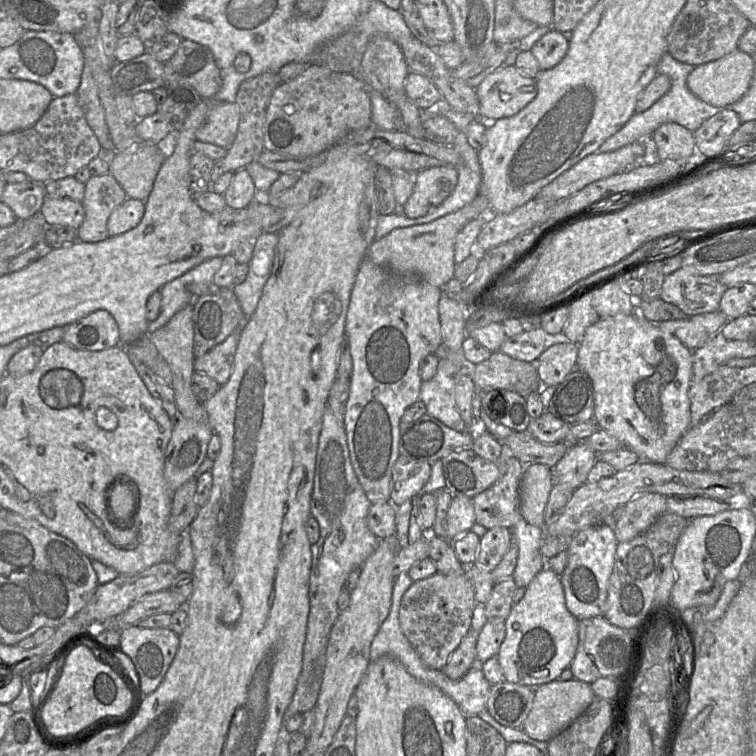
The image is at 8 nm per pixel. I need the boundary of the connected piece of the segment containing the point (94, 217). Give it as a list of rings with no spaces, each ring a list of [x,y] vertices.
[[[110,173],[91,176],[85,184],[85,196],[81,202],[85,211],[82,225],[77,229],[78,240],[96,243],[109,237],[108,219],[113,210],[128,196]]]

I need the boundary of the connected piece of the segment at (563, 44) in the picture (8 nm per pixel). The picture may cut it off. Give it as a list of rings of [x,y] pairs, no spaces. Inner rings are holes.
[[[554,29],[542,36],[531,48],[532,54],[538,61],[539,69],[548,70],[556,66],[567,53],[569,41],[563,34]]]

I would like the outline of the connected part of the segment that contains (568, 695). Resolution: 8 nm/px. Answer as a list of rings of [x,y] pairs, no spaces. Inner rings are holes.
[[[577,679],[554,680],[542,684],[535,690],[533,705],[523,723],[522,730],[532,739],[549,742],[569,727],[590,706],[594,696],[591,684]]]

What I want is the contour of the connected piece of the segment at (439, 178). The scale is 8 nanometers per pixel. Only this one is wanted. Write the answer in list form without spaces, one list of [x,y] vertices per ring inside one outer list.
[[[436,166],[414,174],[414,189],[400,209],[408,218],[419,218],[433,211],[454,190],[458,179],[457,168]]]

